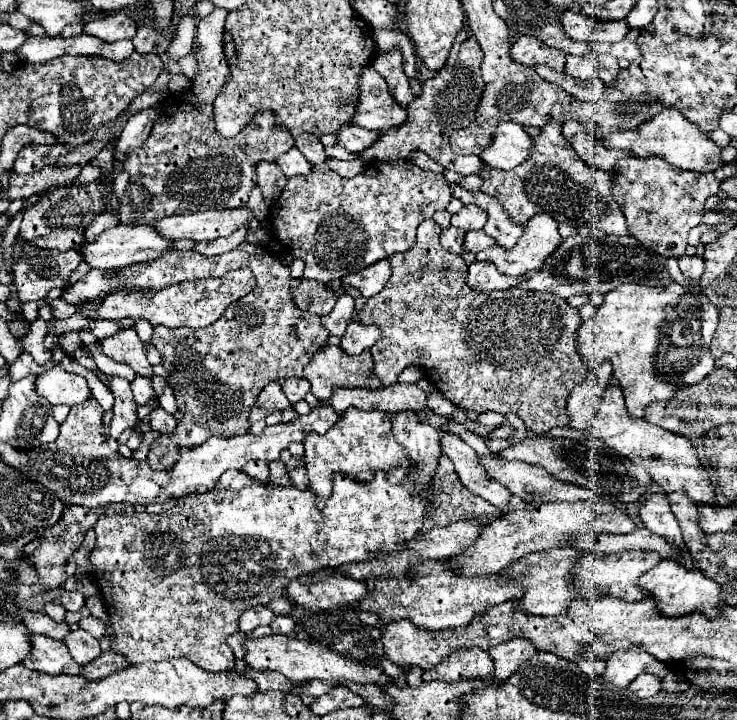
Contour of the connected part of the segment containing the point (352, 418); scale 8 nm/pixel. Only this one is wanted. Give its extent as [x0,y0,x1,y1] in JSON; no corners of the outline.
[302,409,410,507]

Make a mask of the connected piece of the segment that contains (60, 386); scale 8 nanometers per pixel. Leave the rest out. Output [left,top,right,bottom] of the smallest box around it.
[36,365,90,405]

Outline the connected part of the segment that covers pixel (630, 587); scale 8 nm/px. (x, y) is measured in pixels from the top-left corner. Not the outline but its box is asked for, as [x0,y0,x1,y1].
[576,551,660,601]

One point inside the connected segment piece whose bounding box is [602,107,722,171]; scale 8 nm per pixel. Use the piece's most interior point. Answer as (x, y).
(670, 135)

